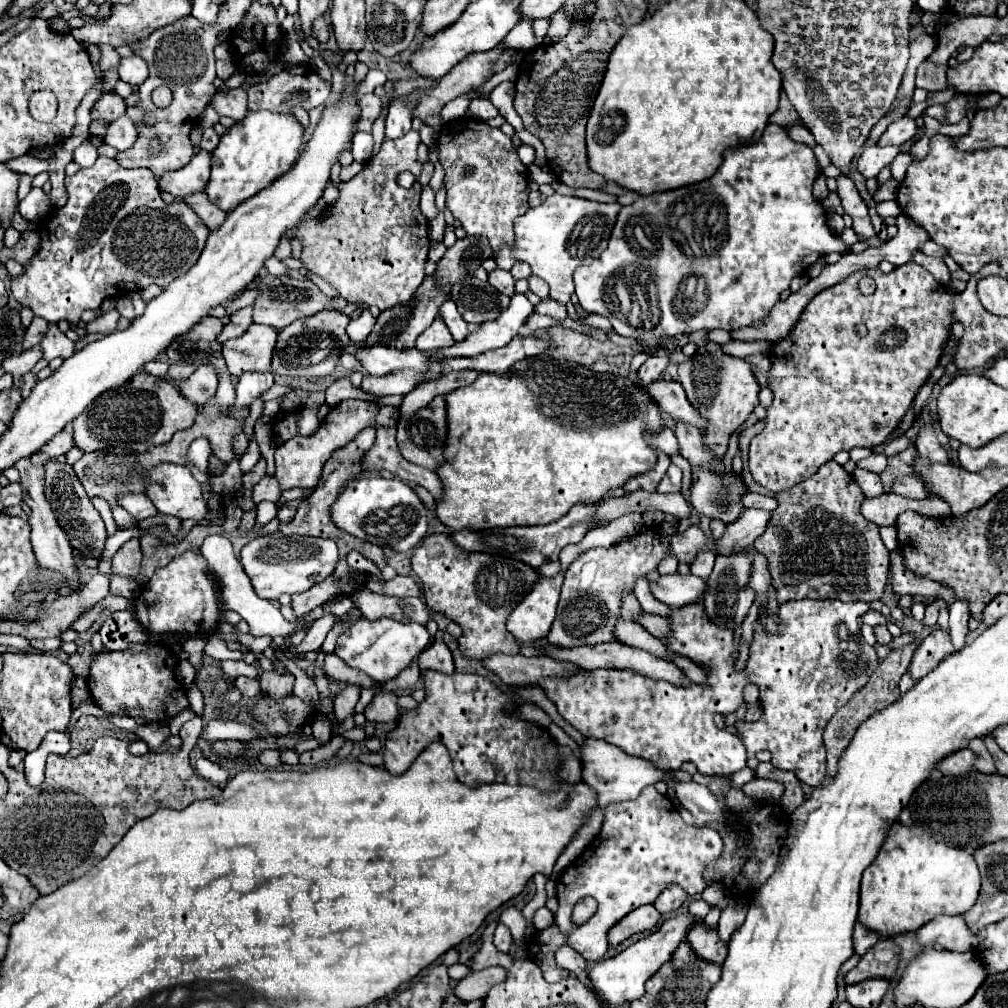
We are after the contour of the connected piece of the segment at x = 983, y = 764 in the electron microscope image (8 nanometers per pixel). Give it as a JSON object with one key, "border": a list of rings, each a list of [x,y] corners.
{"border":[[[982,738],[972,740],[968,746],[970,746],[970,750],[974,750],[974,754],[976,754],[974,768],[976,768],[978,772],[984,772],[984,774],[994,774],[994,772],[996,772],[996,768],[994,768],[994,760],[992,760],[992,756],[988,754],[988,750],[986,750]]]}

